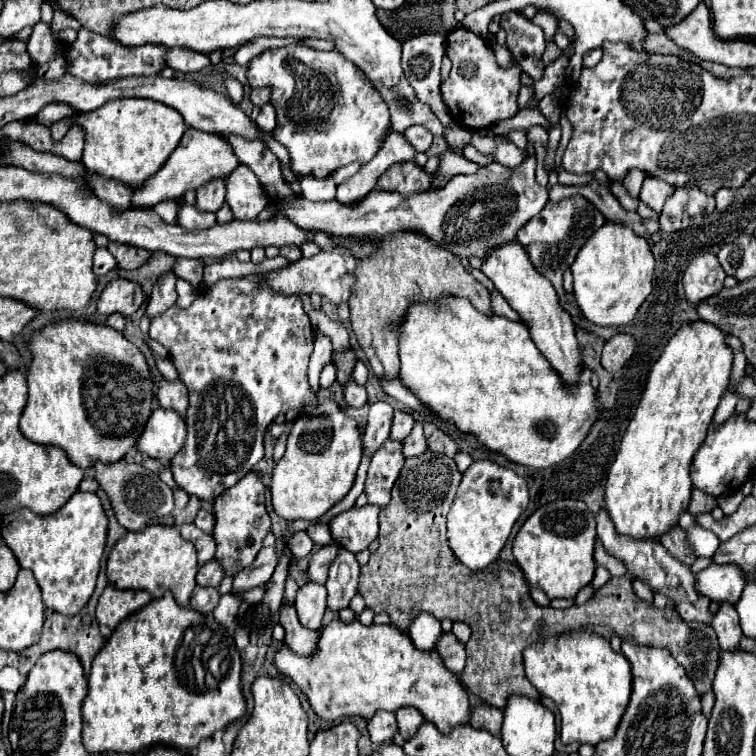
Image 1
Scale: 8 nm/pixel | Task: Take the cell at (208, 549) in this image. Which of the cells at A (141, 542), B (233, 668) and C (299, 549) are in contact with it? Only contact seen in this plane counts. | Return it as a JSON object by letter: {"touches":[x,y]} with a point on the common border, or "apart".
{"A":{"touches":[191,543]},"B":"apart","C":"apart"}

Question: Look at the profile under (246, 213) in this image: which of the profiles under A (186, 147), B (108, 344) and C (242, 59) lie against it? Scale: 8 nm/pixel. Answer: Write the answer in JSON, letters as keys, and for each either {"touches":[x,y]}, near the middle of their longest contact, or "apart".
{"A":{"touches":[232,171]},"B":"apart","C":"apart"}

